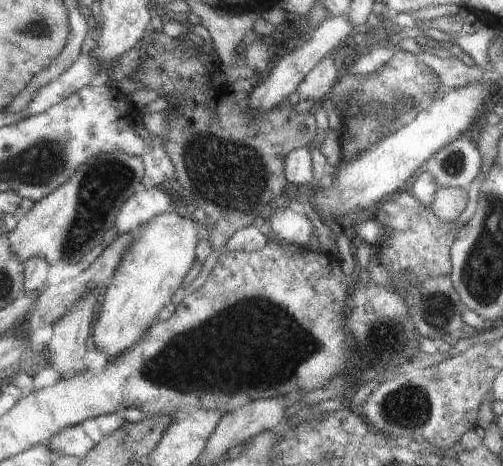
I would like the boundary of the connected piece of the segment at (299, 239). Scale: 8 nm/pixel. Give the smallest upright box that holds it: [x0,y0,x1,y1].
[268,208,314,250]

